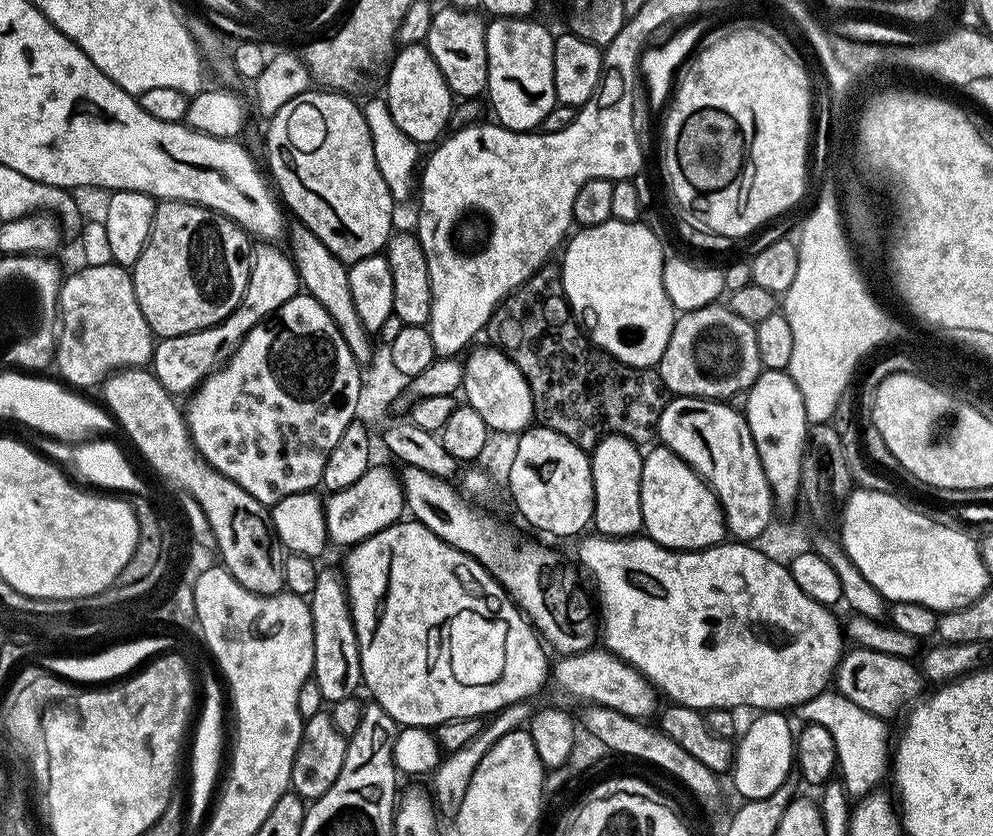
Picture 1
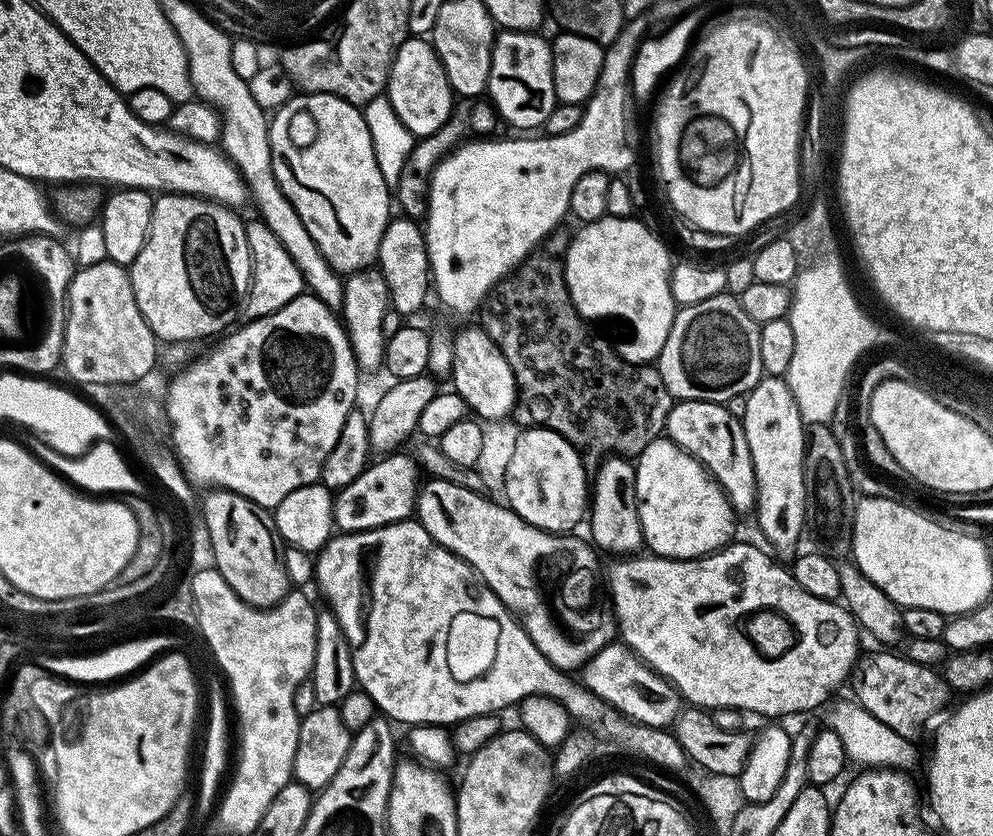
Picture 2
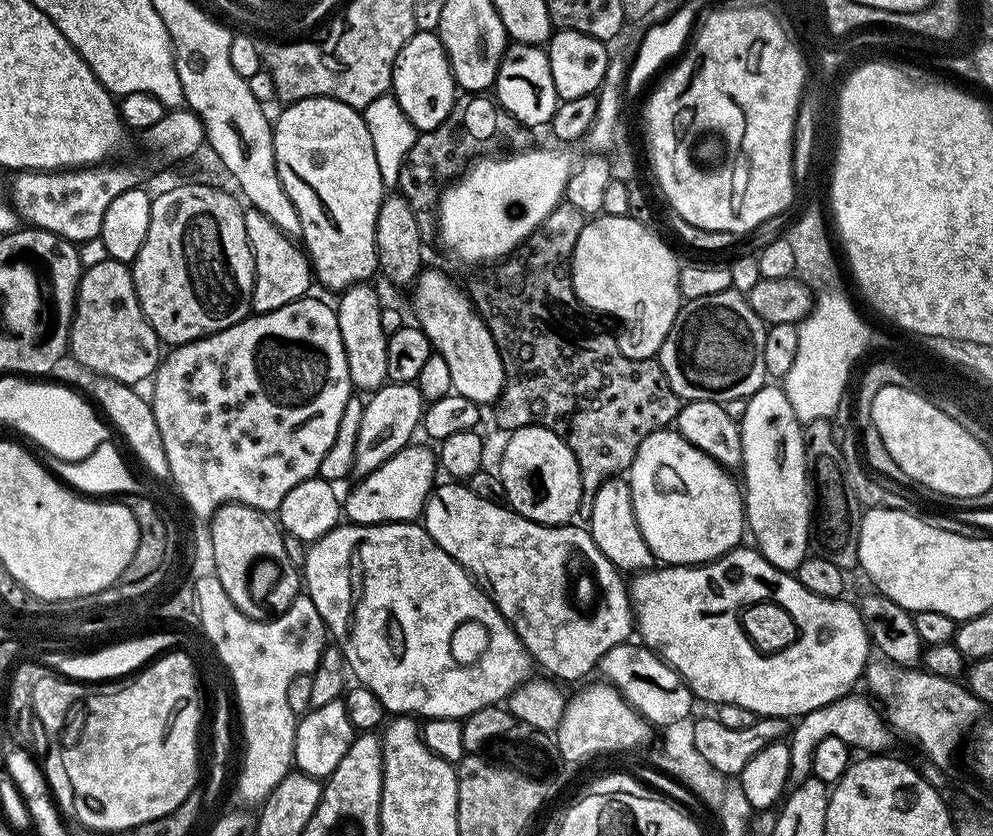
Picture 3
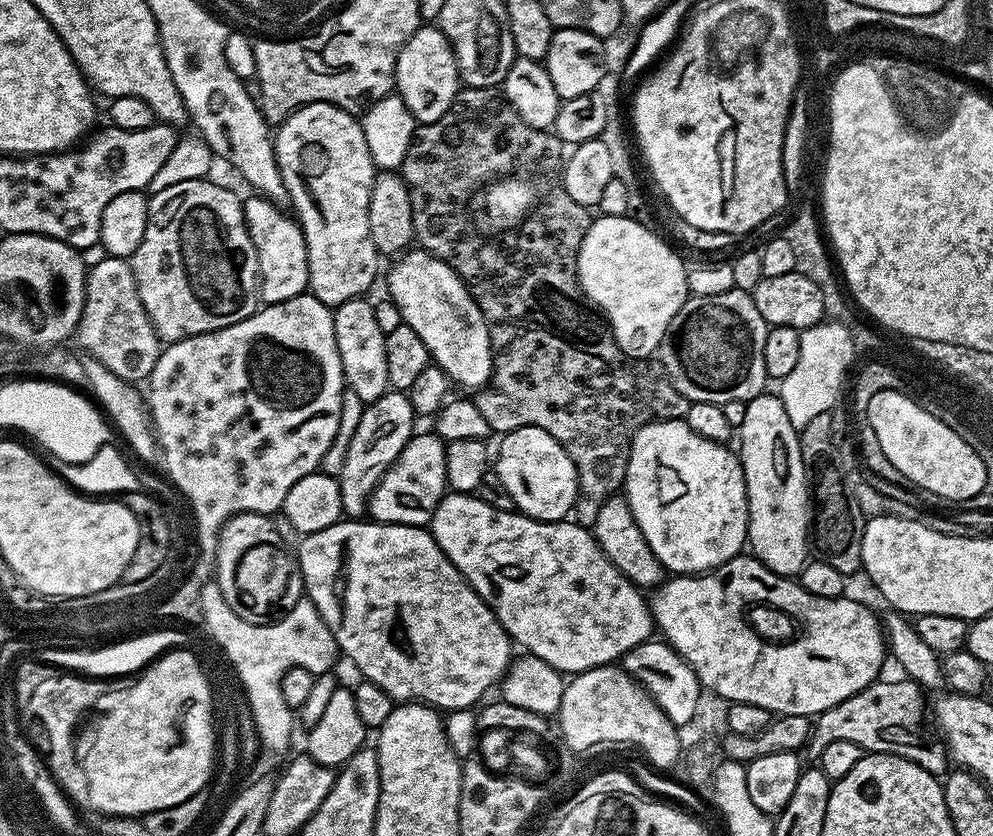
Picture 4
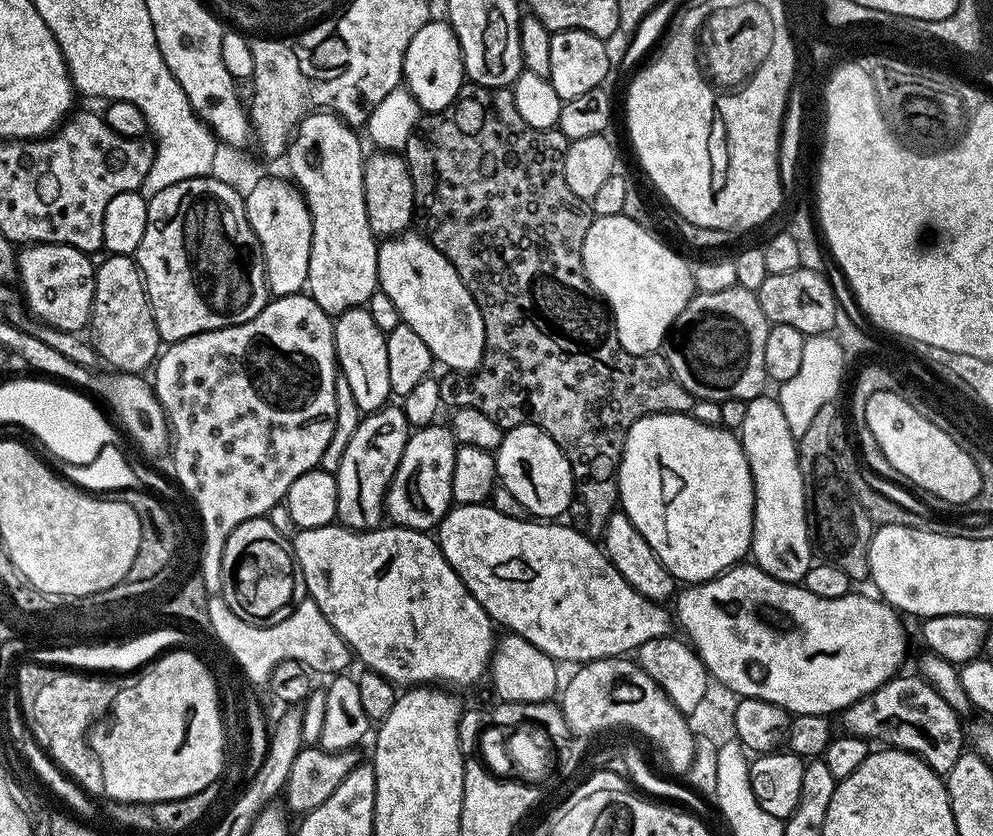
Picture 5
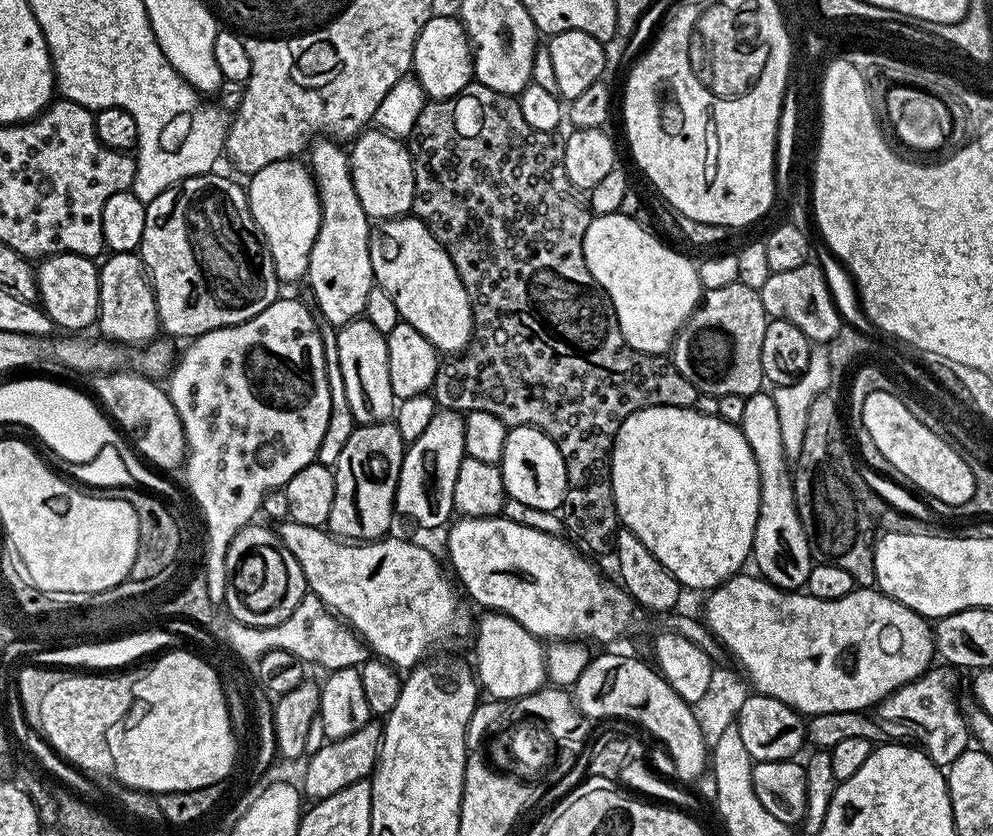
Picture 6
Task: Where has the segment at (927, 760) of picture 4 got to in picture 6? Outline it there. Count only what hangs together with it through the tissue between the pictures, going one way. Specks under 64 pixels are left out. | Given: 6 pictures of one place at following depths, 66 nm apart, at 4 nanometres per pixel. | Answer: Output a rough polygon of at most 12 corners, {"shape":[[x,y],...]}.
{"shape":[[933,666],[874,708],[941,766],[970,744],[957,669]]}

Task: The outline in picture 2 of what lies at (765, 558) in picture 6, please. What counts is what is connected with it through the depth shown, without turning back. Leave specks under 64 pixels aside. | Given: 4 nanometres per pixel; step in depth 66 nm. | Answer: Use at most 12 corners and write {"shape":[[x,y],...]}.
{"shape":[[762,378],[743,418],[760,532],[806,532],[806,425],[784,378]]}

